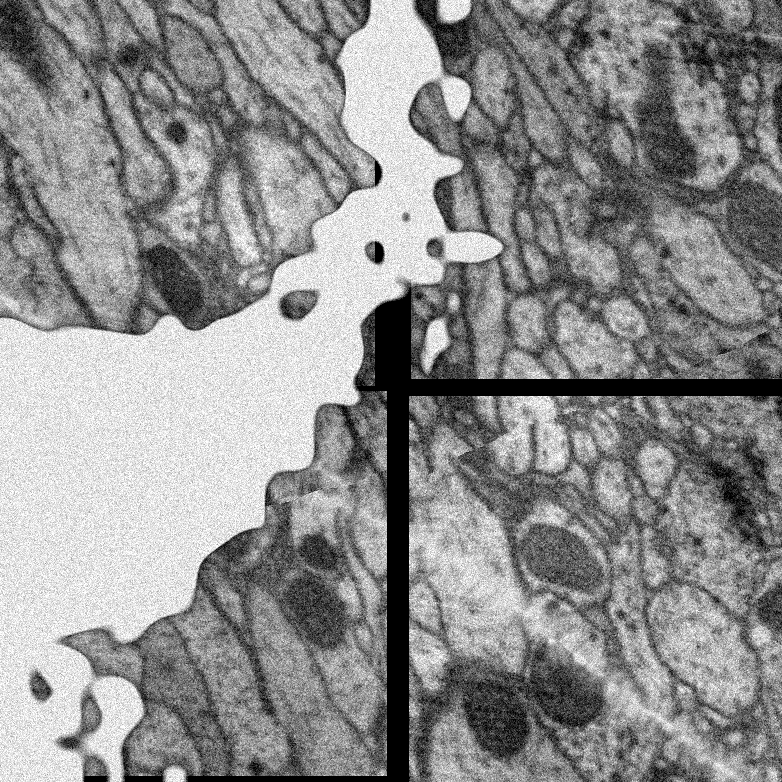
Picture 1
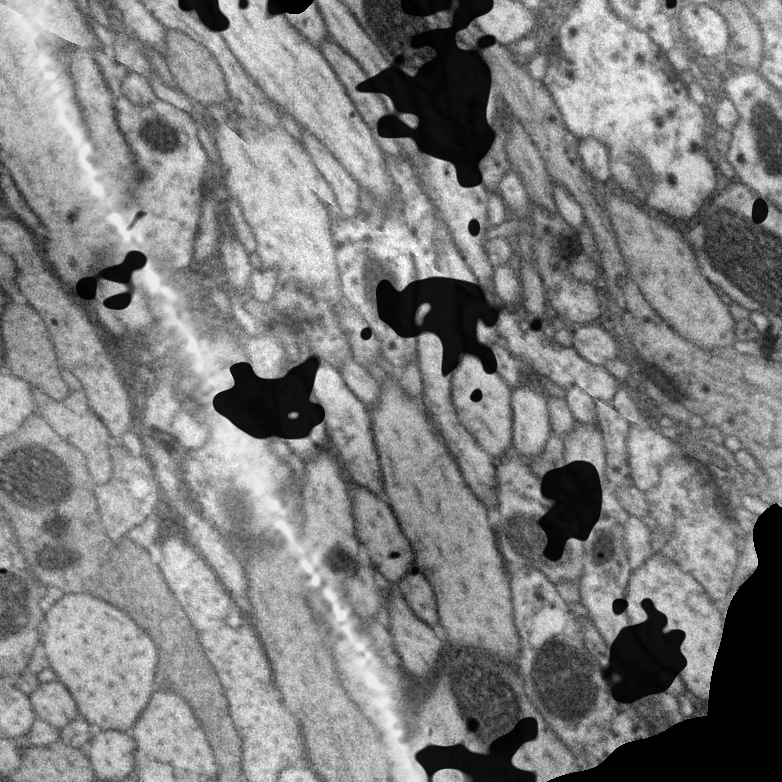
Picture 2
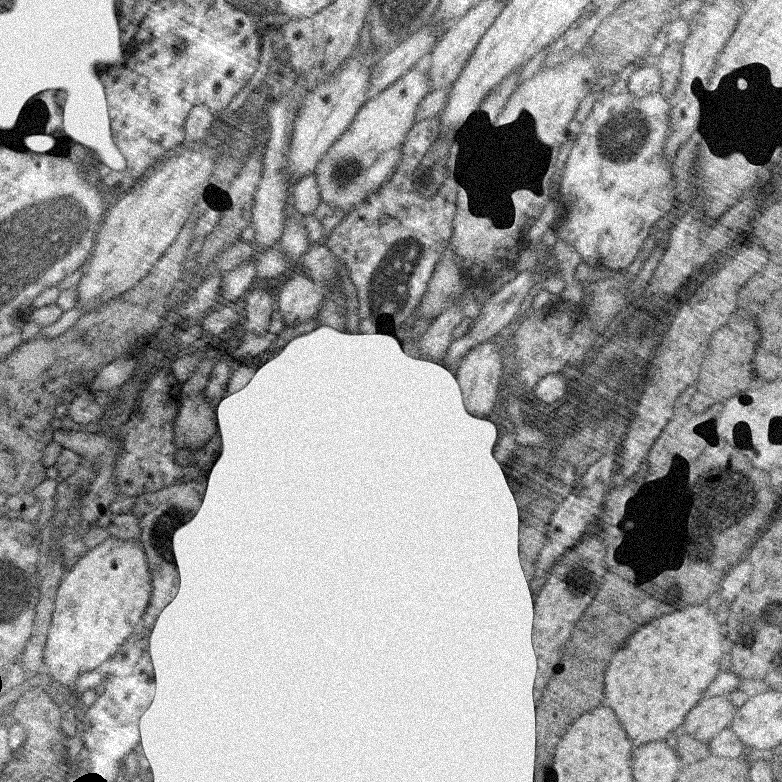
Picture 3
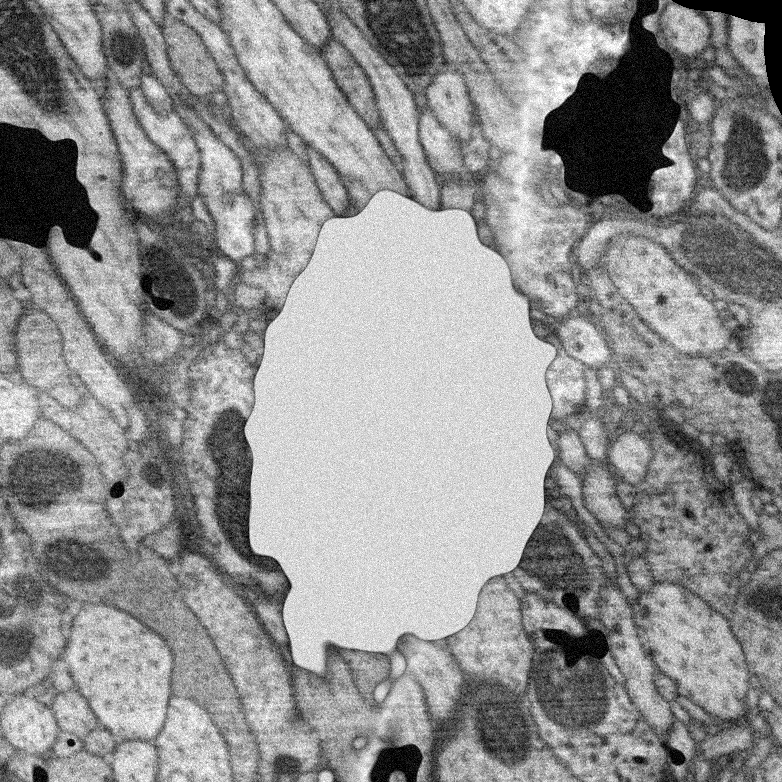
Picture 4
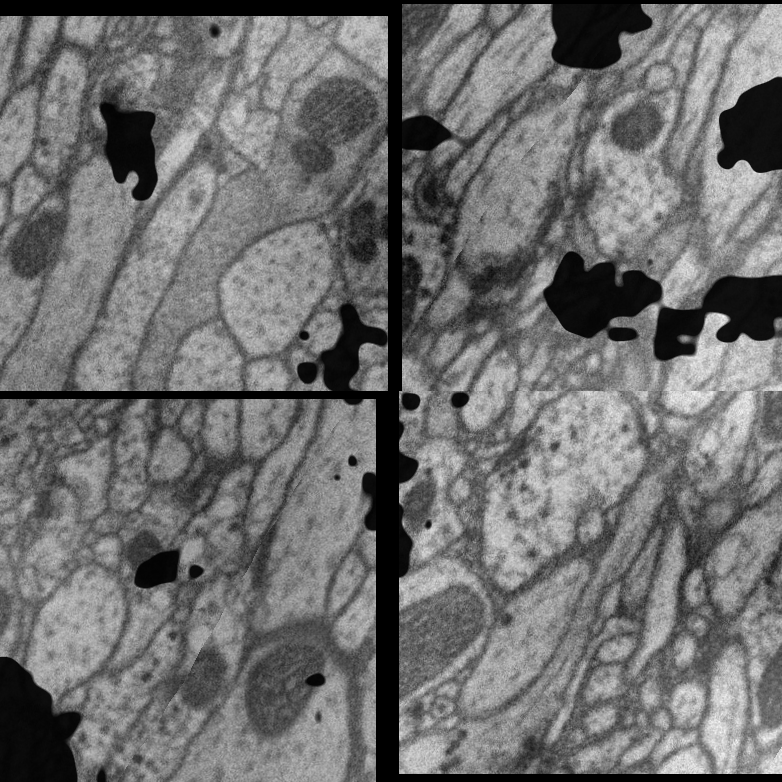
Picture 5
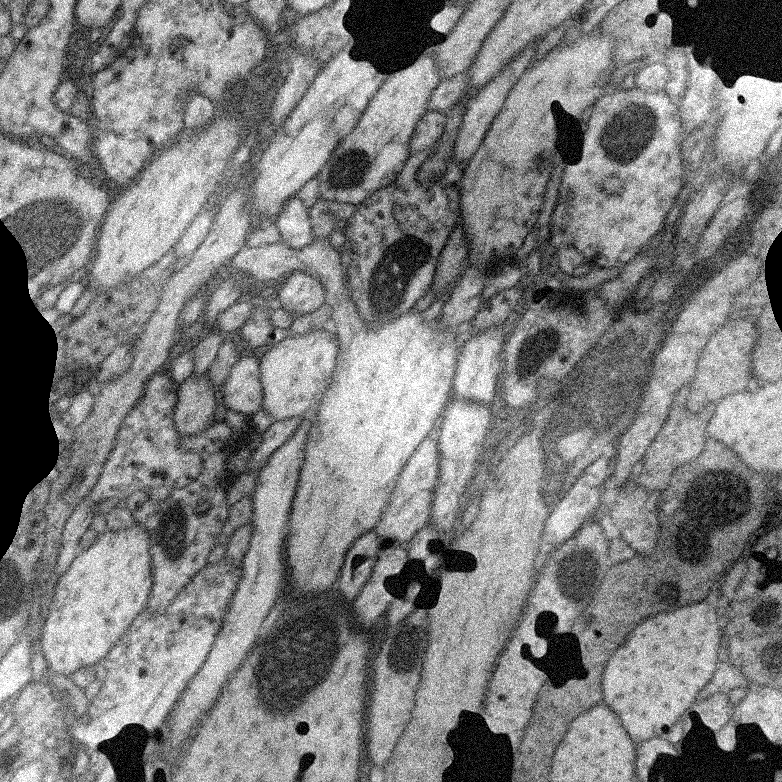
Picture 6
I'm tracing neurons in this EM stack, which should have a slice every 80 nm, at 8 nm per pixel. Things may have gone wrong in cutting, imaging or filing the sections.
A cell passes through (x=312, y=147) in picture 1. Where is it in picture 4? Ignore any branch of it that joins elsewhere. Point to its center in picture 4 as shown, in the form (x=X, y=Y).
(x=329, y=184)

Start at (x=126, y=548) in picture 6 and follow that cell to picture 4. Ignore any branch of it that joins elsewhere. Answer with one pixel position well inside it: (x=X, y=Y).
(x=692, y=646)

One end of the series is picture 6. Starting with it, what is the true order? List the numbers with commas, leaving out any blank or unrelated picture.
6, 3, 5, 2, 1, 4

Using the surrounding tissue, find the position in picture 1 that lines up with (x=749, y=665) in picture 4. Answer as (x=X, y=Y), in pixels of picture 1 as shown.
(x=764, y=672)

